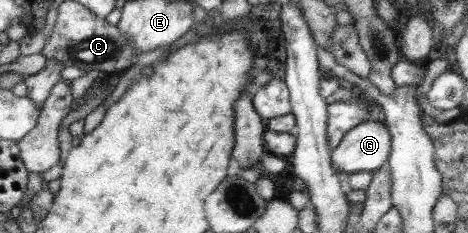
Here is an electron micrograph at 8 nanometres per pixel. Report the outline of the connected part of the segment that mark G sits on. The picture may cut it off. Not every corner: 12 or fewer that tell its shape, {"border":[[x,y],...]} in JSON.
{"border":[[379,121],[349,129],[333,153],[342,173],[373,172],[391,155]]}

